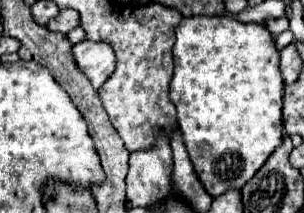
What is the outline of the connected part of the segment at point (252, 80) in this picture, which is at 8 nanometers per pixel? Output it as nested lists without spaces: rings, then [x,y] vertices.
[[[188,16],[176,26],[170,100],[176,106],[178,126],[184,134],[194,170],[212,196],[244,186],[282,144],[282,92],[284,78],[280,76],[280,52],[274,36],[264,24],[244,24],[230,16]]]

